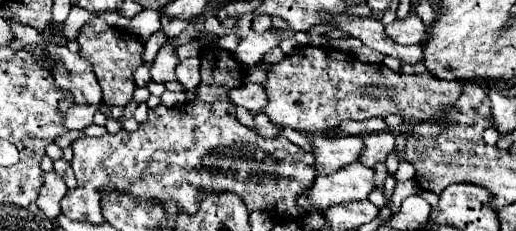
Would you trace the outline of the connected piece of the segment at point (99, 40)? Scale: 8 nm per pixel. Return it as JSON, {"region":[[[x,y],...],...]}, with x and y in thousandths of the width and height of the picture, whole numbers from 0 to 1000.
{"region":[[[180,74],[176,91],[169,91],[157,117],[149,177],[157,195],[153,238],[176,273],[184,333],[200,385],[200,446],[211,472],[242,472],[246,446],[258,429],[258,394],[266,385],[258,307],[277,273],[277,186],[262,152],[207,108],[200,74]]]}

